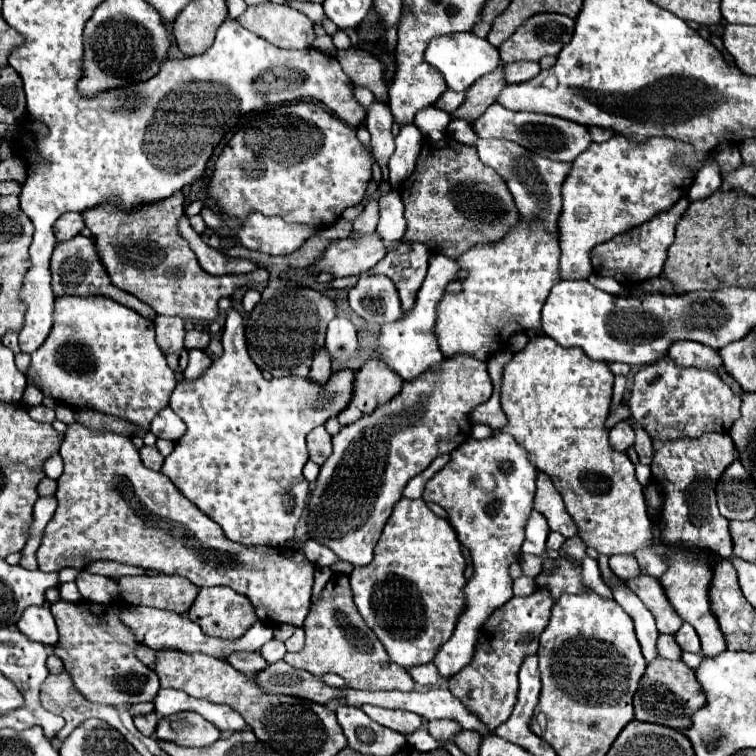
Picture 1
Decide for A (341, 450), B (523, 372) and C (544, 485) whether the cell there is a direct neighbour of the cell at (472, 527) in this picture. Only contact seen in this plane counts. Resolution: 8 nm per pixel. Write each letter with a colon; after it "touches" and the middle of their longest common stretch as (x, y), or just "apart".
A: touches (459, 445)
B: touches (522, 447)
C: touches (534, 490)

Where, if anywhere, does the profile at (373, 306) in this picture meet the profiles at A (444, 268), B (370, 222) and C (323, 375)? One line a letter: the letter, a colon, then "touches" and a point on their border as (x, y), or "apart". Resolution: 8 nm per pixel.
A: touches (392, 321)
B: apart
C: apart

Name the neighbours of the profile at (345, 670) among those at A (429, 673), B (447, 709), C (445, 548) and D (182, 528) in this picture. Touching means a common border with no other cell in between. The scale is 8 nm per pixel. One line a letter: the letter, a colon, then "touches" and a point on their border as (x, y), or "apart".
A: touches (411, 678)
B: touches (382, 690)
C: touches (371, 629)
D: touches (307, 614)

